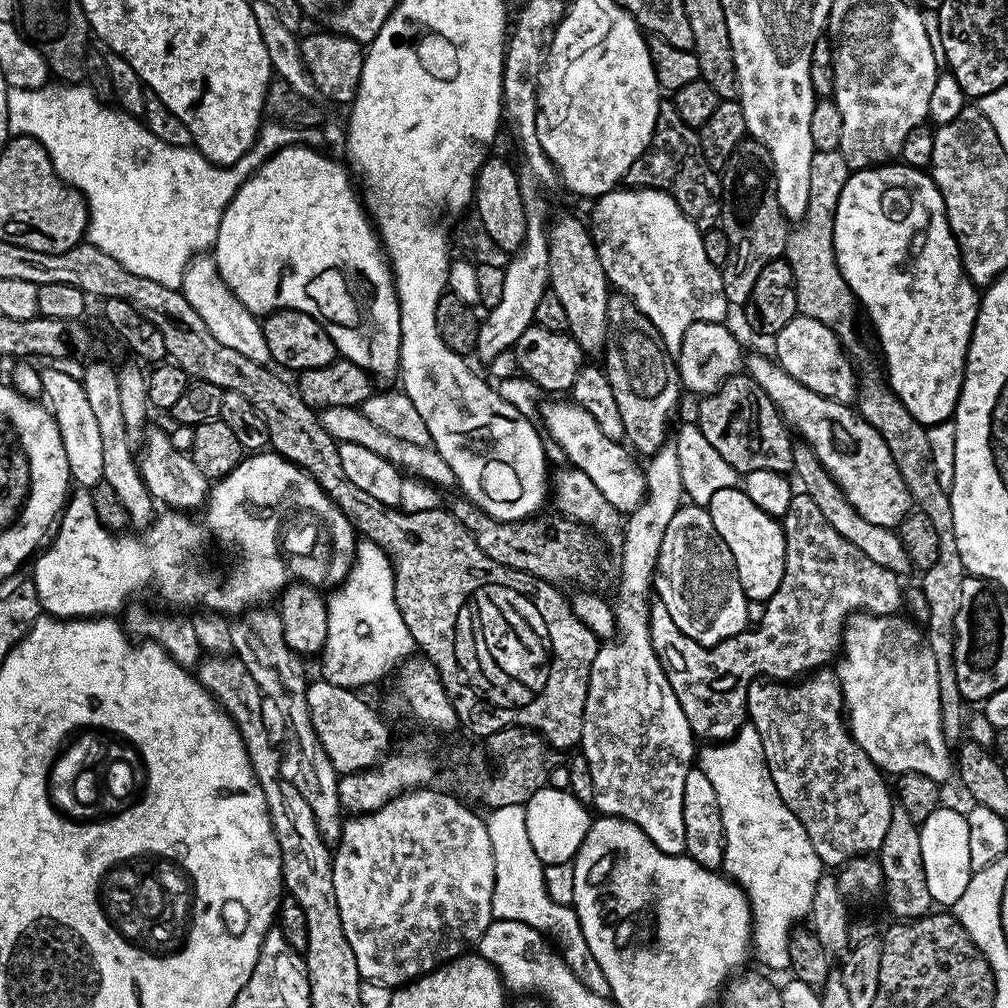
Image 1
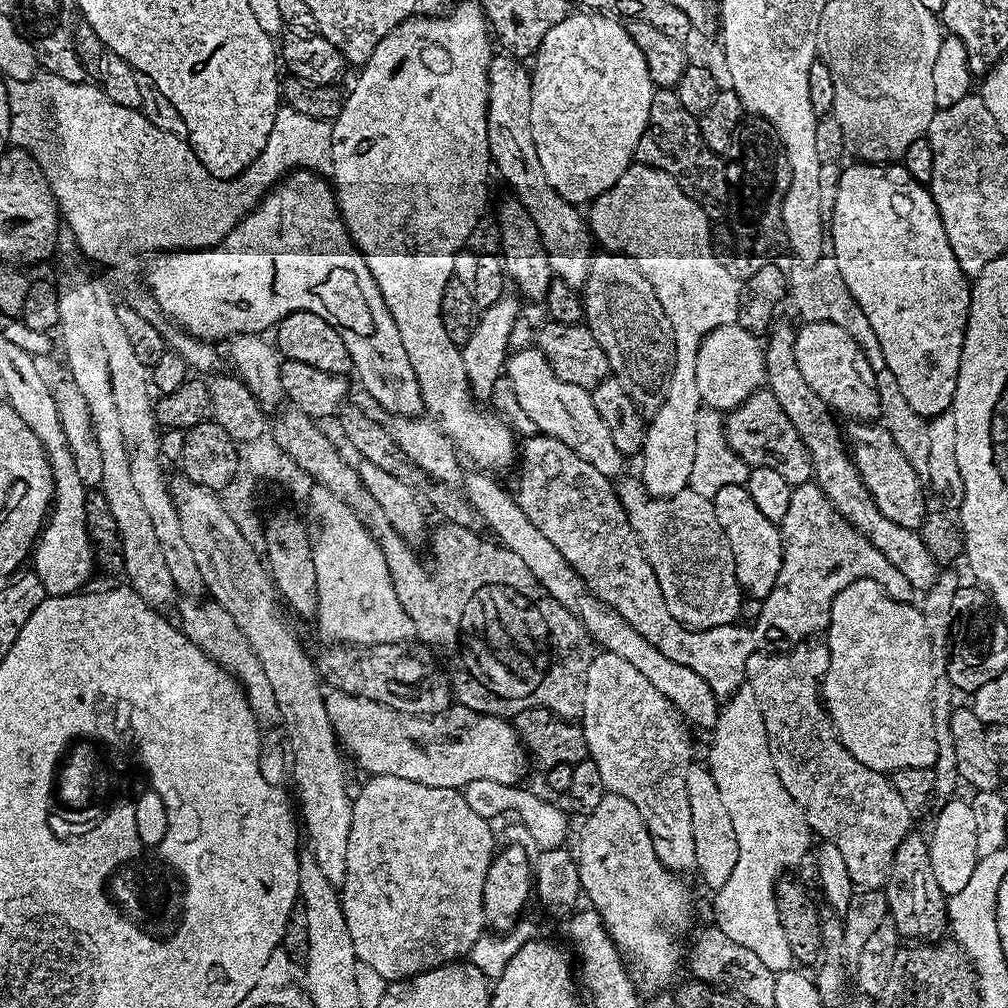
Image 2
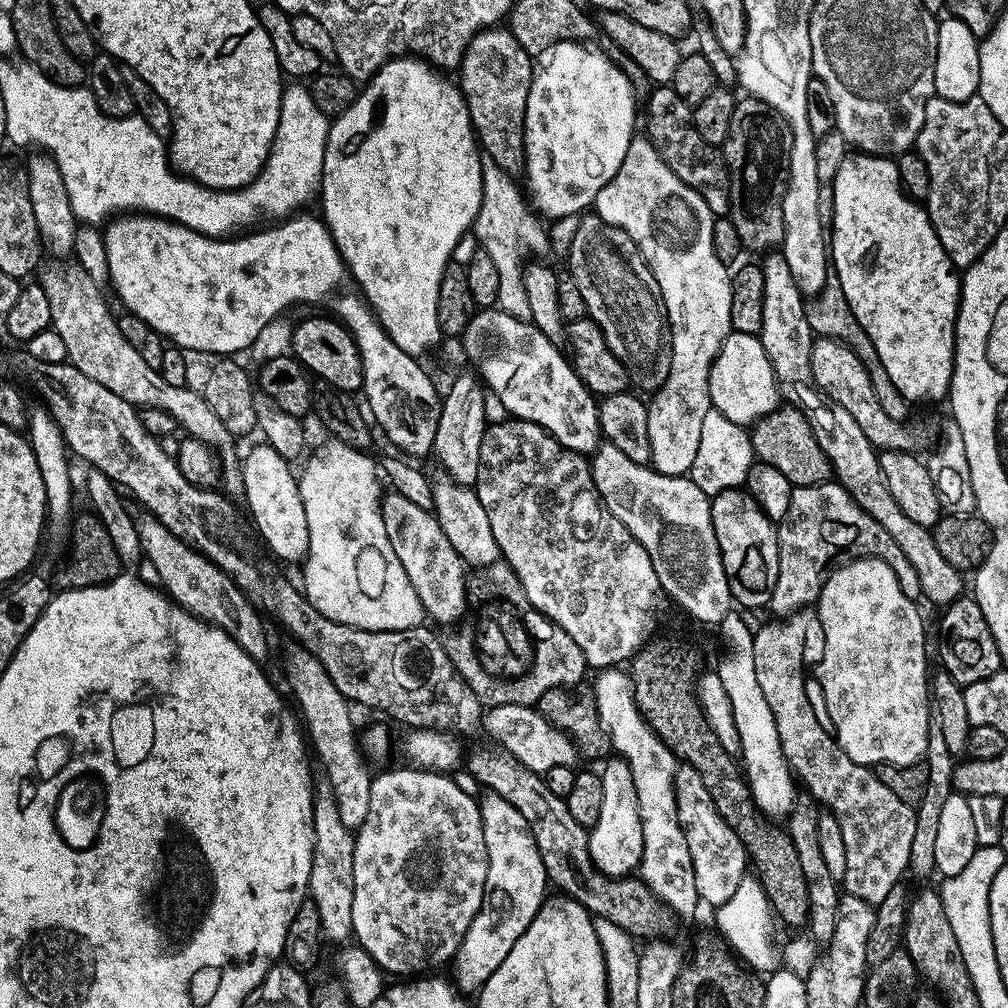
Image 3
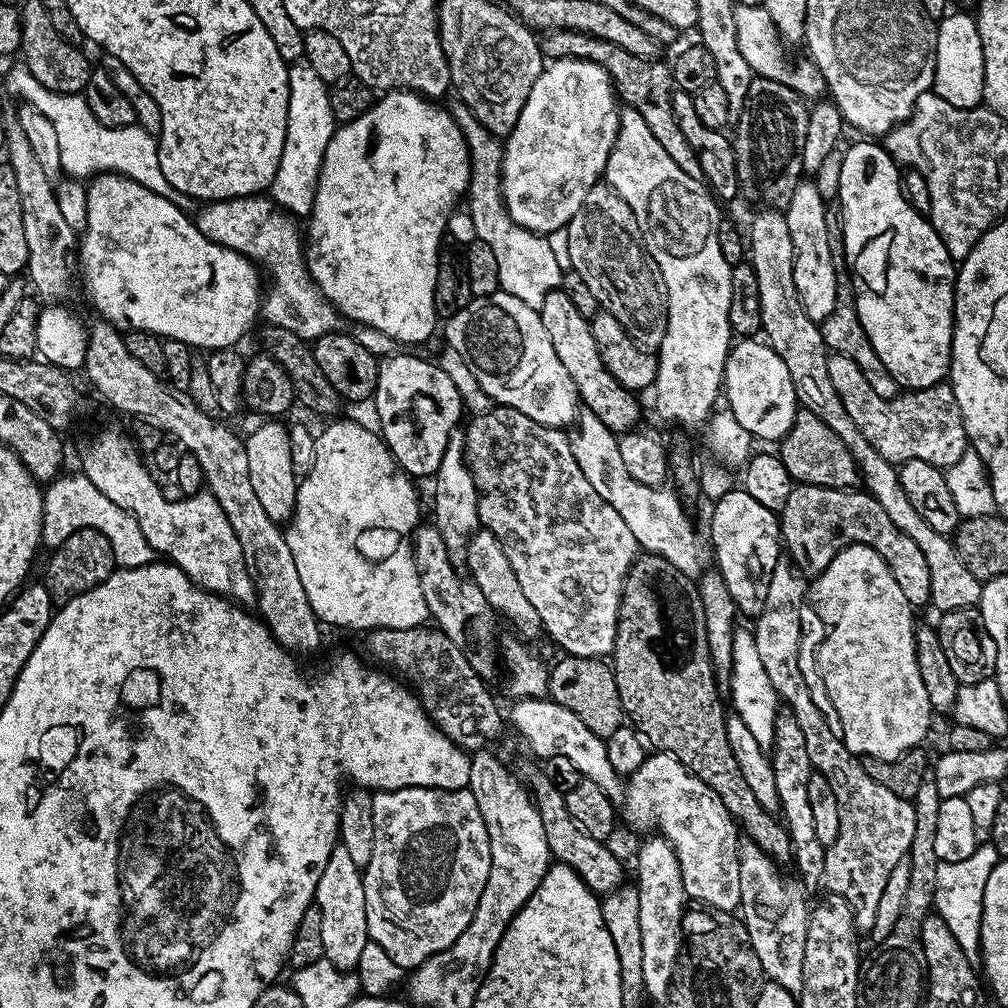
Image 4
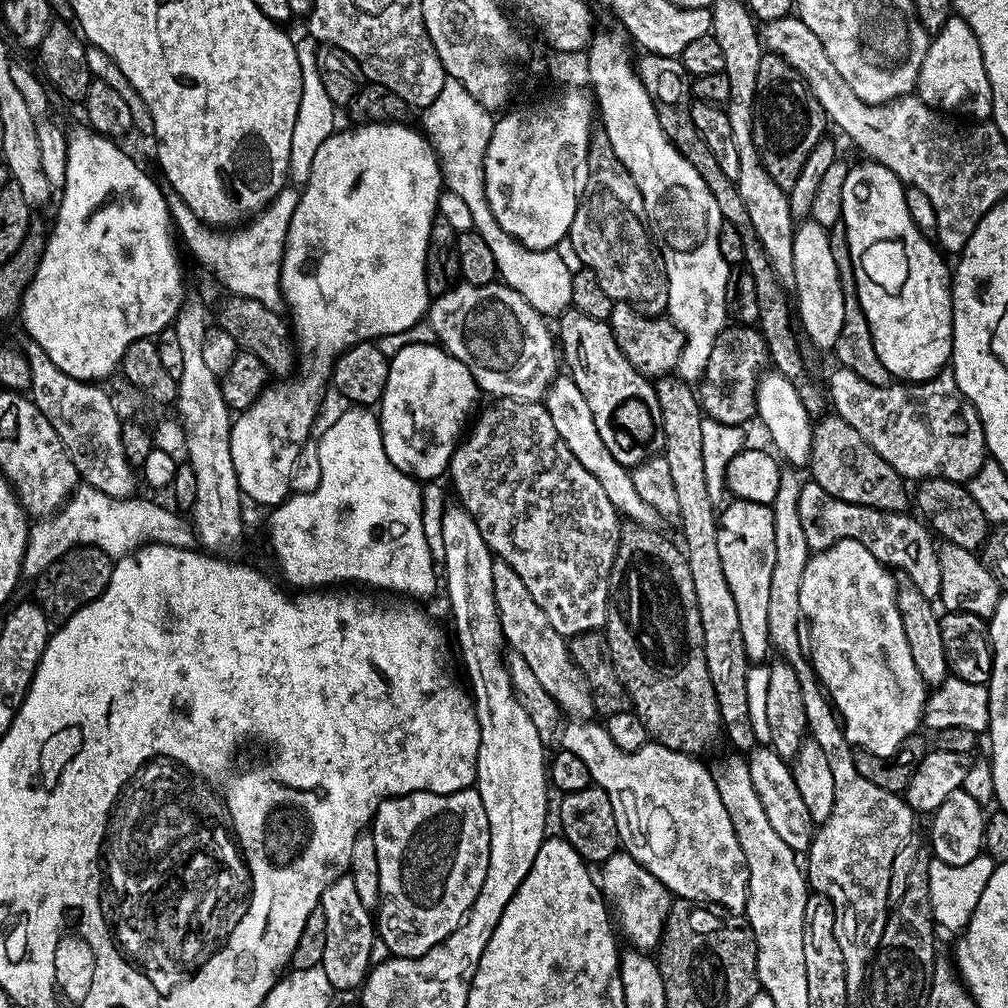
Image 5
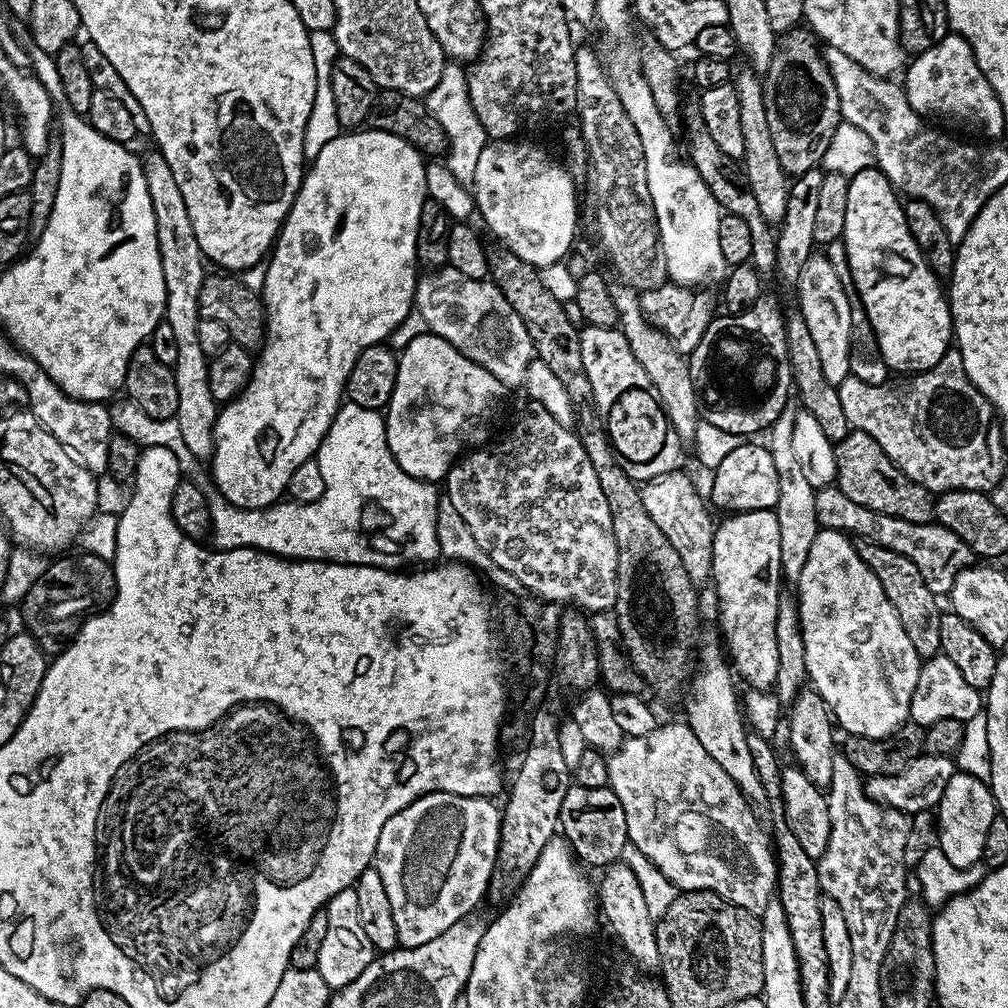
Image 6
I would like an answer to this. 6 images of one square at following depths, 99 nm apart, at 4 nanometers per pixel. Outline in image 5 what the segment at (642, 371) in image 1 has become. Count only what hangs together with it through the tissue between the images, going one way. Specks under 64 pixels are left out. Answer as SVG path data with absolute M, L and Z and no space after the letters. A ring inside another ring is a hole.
M603 130L588 145L588 181L567 237L573 240L584 267L594 270L602 290L614 302L626 302L653 318L667 313L668 279L646 223L642 194L628 169L618 162Z

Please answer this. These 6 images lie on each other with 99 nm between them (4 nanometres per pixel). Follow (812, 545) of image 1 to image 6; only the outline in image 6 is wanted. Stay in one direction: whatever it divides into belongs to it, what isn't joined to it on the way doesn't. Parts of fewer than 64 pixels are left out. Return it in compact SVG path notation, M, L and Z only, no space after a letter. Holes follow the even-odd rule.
M838 487L819 489L816 493L814 510L816 523L820 528L833 528L856 538L873 540L878 546L886 546L886 550L894 550L910 558L910 562L918 566L926 586L930 586L935 596L949 595L956 575L964 568L973 567L974 555L970 546L955 532L946 530L935 522L930 524L902 522L902 518L890 518L886 514L866 510L866 506L858 506L858 502L850 502L850 498L846 498L846 494L842 494L842 490Z

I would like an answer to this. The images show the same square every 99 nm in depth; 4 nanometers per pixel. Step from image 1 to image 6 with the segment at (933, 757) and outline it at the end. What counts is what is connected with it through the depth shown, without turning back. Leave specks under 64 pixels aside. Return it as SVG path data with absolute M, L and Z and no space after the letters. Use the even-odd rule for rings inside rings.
M820 528L794 588L806 652L807 683L824 699L833 721L839 727L841 724L847 735L875 740L893 736L909 719L908 711L914 698L914 686L918 684L922 657L914 650L906 630L902 630L902 622L898 622L898 614L894 606L890 606L882 582L874 578L856 552L855 543L845 533Z

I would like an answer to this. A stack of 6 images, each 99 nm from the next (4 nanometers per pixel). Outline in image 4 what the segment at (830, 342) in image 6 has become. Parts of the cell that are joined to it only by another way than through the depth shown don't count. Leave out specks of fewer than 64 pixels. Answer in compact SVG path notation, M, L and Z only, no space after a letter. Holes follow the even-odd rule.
M802 182L794 190L794 198L790 198L786 209L788 225L790 226L790 242L794 242L794 286L798 290L798 298L811 320L822 322L834 310L836 301L836 275L834 262L830 254L830 238L826 235L826 218L828 209L822 194L818 194L815 183Z

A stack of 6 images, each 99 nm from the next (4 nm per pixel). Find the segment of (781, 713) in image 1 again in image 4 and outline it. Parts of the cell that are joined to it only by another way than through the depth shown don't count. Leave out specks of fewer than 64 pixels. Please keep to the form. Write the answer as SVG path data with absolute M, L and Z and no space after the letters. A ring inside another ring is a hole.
M781 558L774 566L774 574L770 578L770 590L766 590L766 606L762 606L759 616L754 620L754 631L758 642L758 654L762 658L762 666L774 686L777 697L790 709L794 718L798 718L798 726L802 726L802 735L806 738L806 754L810 754L813 769L822 773L834 790L834 798L838 798L838 814L840 815L840 833L838 838L826 850L823 887L828 892L846 898L850 910L854 914L854 922L861 933L868 934L874 926L878 902L881 901L882 890L890 879L890 872L903 855L908 854L910 842L914 842L914 806L911 800L898 798L886 786L878 786L870 774L866 774L863 763L853 756L852 751L844 745L837 729L828 725L822 709L816 705L812 697L812 684L808 681L808 668L804 654L804 622L810 608L810 592L806 587L803 575L797 573L791 559Z

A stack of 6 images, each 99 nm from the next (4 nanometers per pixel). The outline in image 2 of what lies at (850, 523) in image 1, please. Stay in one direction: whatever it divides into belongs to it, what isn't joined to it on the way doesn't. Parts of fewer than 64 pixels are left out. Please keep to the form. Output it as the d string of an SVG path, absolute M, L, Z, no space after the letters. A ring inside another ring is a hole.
M779 324L767 333L768 344L766 342L763 345L767 368L766 388L774 394L774 398L778 398L778 406L786 410L786 418L794 422L794 430L798 430L812 459L814 482L832 503L834 510L849 520L871 544L878 546L878 550L882 550L882 554L886 554L890 562L894 562L894 566L905 575L906 582L910 582L913 590L920 594L928 592L940 576L942 568L936 564L917 529L898 526L898 522L890 522L890 518L882 514L858 474L856 463L846 447L842 428L836 425L837 417L822 402L822 398L818 398L818 394L814 394L814 390L806 386L806 378L802 378L802 370L798 370L798 362L794 359L796 328L793 325Z

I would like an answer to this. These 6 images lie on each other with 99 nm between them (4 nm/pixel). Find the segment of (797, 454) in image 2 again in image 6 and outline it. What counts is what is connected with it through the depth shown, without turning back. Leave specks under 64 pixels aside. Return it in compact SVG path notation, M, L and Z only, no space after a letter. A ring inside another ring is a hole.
M850 430L846 438L835 445L837 472L835 487L850 498L850 502L858 502L858 506L866 506L866 510L874 510L878 514L886 514L890 518L902 518L902 522L933 523L936 514L936 501L933 493L926 486L906 478L894 462L870 438L870 434Z

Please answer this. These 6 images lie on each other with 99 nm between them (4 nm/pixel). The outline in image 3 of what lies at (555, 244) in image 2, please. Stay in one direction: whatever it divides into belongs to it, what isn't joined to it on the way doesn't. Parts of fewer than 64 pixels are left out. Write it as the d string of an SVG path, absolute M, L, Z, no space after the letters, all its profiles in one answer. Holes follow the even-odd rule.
M489 26L468 44L464 57L460 60L458 83L464 93L472 127L475 128L478 143L483 153L493 158L494 162L515 178L524 176L524 123L526 122L526 98L530 94L530 86L534 75L534 60L518 42L512 31L504 26Z

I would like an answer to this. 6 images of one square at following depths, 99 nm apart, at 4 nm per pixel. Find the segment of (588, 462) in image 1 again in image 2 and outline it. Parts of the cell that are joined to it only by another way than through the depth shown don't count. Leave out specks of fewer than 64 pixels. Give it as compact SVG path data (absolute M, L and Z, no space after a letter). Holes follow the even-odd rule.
M531 346L520 351L513 351L506 360L506 377L514 394L517 396L518 406L525 417L527 415L537 424L539 431L545 436L553 436L561 440L574 454L578 454L598 474L609 478L621 475L626 464L626 457L620 453L618 446L614 446L614 438L610 438L610 430L606 430L606 422L594 410L592 393L587 388L579 388L570 382L562 382L554 370L546 362L539 348Z

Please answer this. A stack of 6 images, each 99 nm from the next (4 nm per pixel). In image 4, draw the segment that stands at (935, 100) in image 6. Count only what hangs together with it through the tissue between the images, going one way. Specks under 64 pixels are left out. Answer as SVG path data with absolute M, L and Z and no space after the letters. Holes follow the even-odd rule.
M949 11L939 21L936 29L936 61L934 62L934 78L931 91L938 94L938 98L950 102L950 106L959 108L979 108L984 100L984 55L982 54L982 38L976 29L976 17L964 12Z

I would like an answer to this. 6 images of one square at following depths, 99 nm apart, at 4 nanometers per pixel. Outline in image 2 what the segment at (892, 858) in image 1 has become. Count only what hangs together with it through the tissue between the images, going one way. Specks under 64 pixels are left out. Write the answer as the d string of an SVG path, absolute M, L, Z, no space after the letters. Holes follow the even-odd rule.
M909 831L894 850L894 862L888 871L888 883L882 891L888 899L888 915L897 926L901 938L908 942L936 942L948 927L948 901L938 878L934 878L934 866L930 866L929 841Z

